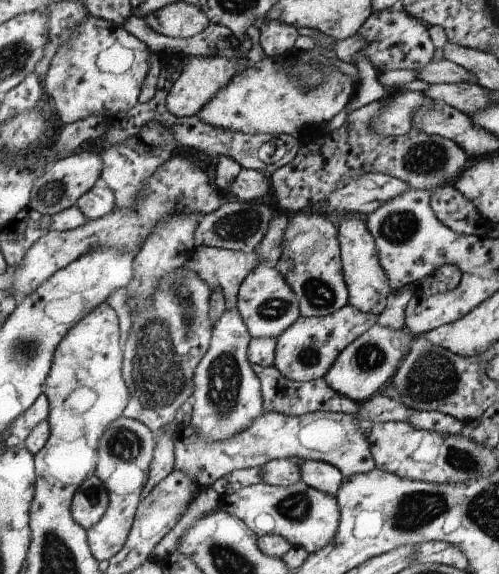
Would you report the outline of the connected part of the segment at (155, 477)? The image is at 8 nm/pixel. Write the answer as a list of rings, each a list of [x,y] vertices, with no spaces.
[[[175,424],[170,429],[165,428],[155,435],[154,462],[150,464],[150,479],[146,484],[143,498],[151,494],[153,489],[174,471],[176,463],[174,434],[177,429],[179,429],[179,426]]]

